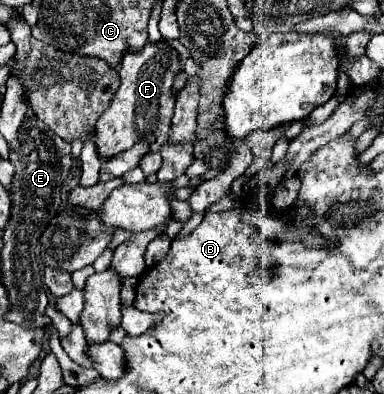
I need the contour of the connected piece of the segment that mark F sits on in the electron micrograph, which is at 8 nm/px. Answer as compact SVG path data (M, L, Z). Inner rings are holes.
M166 41L146 43L146 47L142 47L138 53L126 51L120 63L122 85L96 125L96 147L102 159L108 159L136 145L140 139L148 141L150 151L160 151L160 147L170 137L176 103L176 91L172 89L172 85L180 71L182 63L178 61L178 51Z

